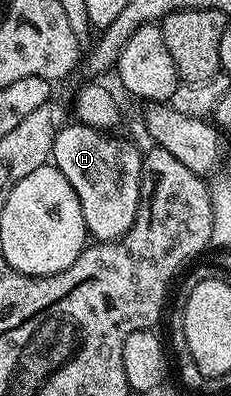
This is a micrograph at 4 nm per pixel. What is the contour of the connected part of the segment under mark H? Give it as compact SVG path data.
M79 122L72 124L64 129L61 127L55 133L50 158L54 167L64 174L64 178L68 179L69 185L76 191L87 233L95 241L110 243L122 237L135 220L135 212L139 206L139 186L142 184L143 155L130 141L114 136L116 134L96 130Z

